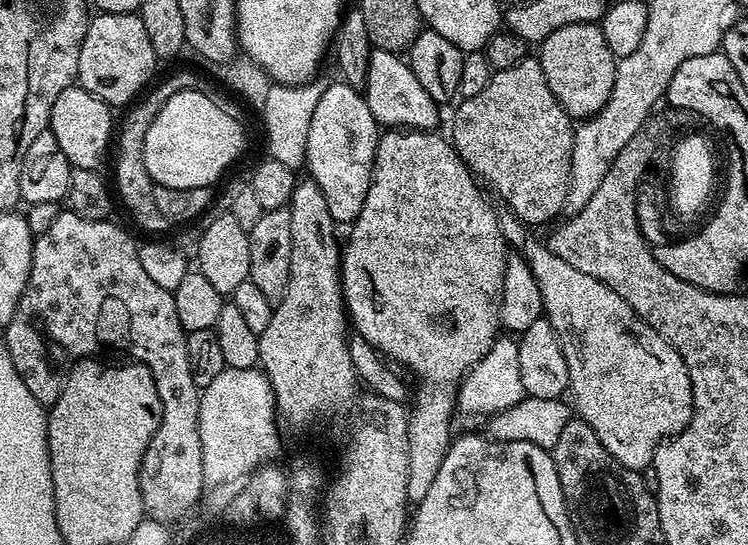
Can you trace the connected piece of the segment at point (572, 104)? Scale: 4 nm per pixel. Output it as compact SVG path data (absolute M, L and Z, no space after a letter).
M599 23L562 26L540 42L538 50L542 74L546 74L554 98L558 98L573 121L583 122L606 106L610 90L614 90L618 60L610 54Z

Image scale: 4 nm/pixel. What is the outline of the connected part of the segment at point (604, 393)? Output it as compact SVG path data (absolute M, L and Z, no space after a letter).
M501 211L499 217L505 244L522 250L542 290L546 319L559 336L569 364L568 386L574 388L578 401L575 415L586 421L594 434L598 434L598 442L606 446L617 464L637 470L651 465L656 448L665 440L680 435L692 420L692 383L686 362L678 350L674 350L674 346L652 329L624 299L614 294L606 282L590 278L590 274L582 274L582 270L558 258L558 254L551 252L543 239L535 240L528 233L531 232L529 225L519 220L513 212Z

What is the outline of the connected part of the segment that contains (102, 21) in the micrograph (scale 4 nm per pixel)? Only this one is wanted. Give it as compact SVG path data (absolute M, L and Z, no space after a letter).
M100 12L88 22L88 29L78 54L79 87L104 100L109 106L133 103L149 87L148 79L158 65L154 46L146 35L146 26L136 12Z

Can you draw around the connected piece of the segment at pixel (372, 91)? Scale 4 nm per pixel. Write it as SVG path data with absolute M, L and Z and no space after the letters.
M381 48L372 49L370 70L362 95L370 106L370 114L374 114L377 125L388 130L432 130L440 120L441 105L430 98L430 94L426 94L422 87L422 82L414 78L414 70L407 59L401 58L395 52L387 52Z

